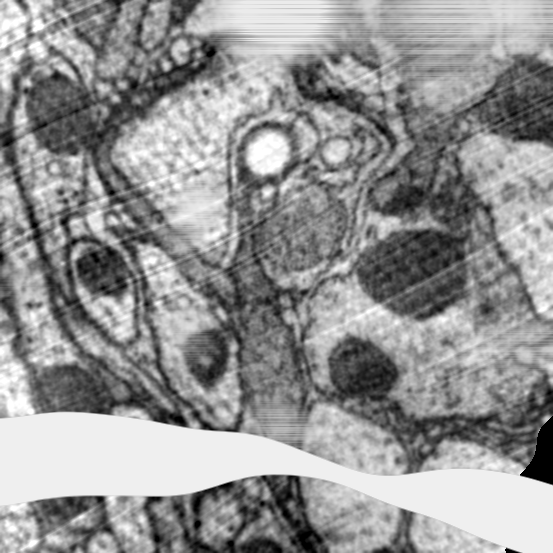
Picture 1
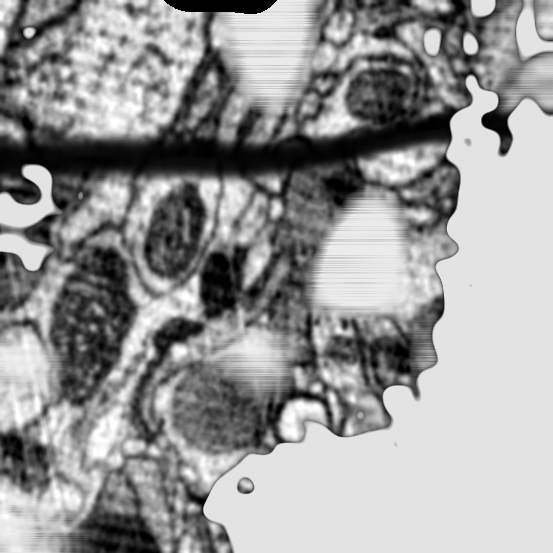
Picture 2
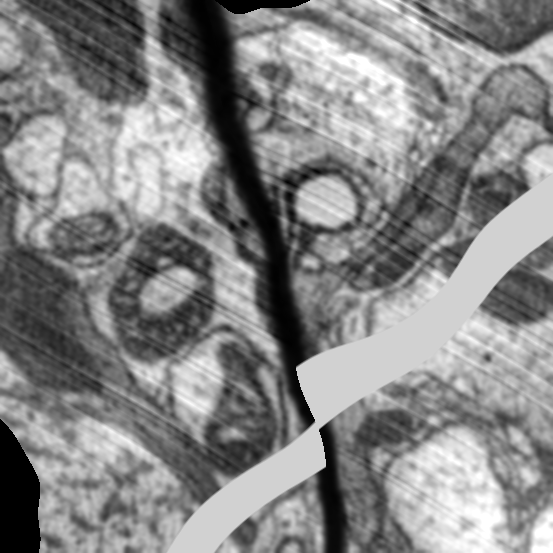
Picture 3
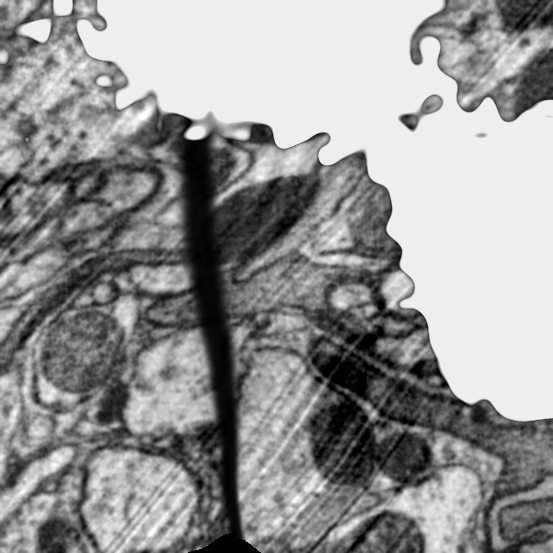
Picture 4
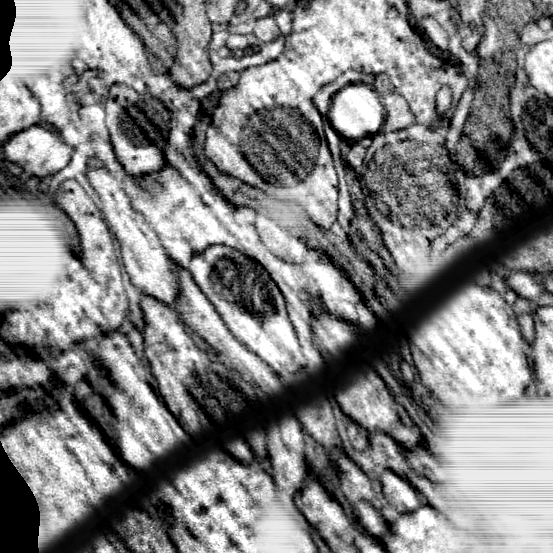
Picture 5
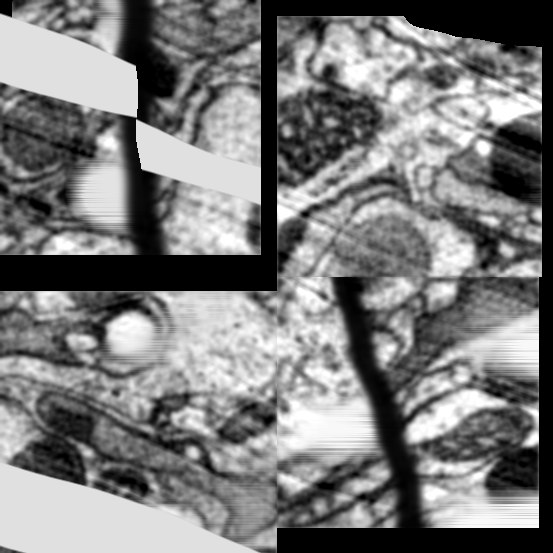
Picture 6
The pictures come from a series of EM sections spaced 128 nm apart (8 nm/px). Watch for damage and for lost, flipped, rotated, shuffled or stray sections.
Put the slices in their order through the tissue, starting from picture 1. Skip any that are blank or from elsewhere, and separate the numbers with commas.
1, 5, 2, 6, 4, 3

